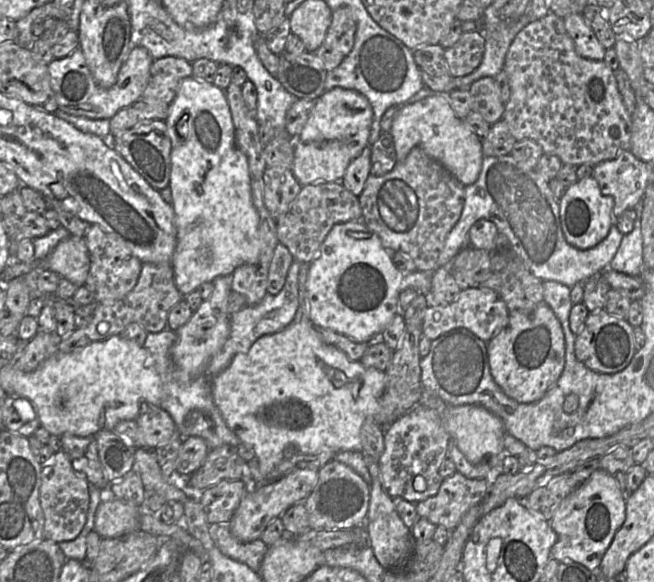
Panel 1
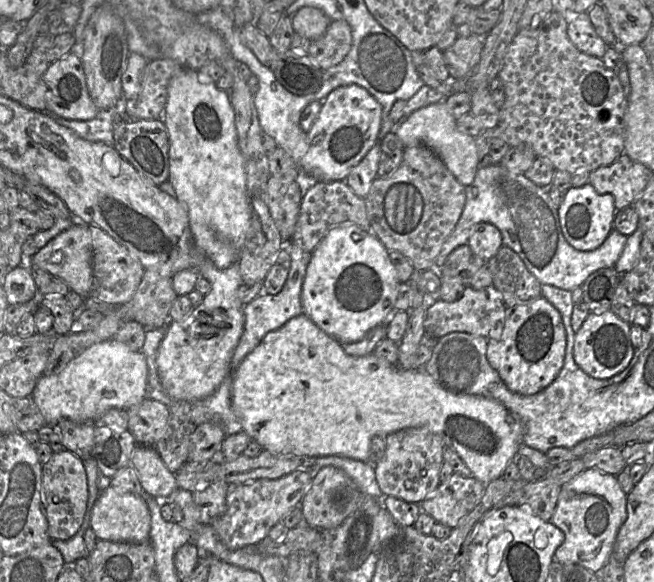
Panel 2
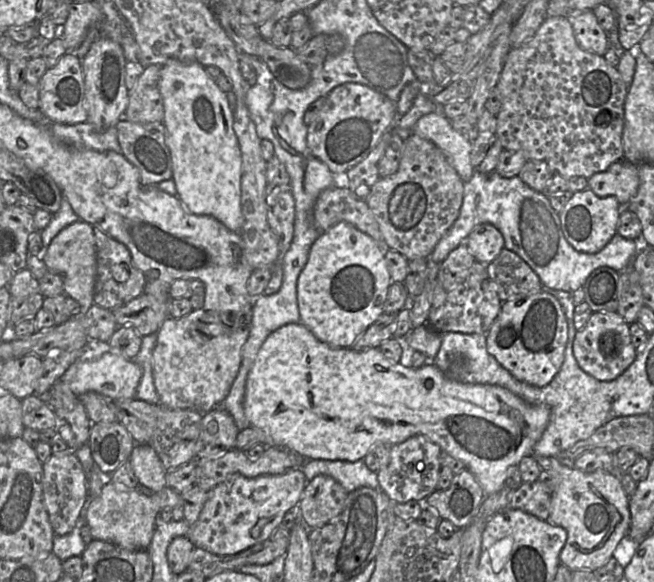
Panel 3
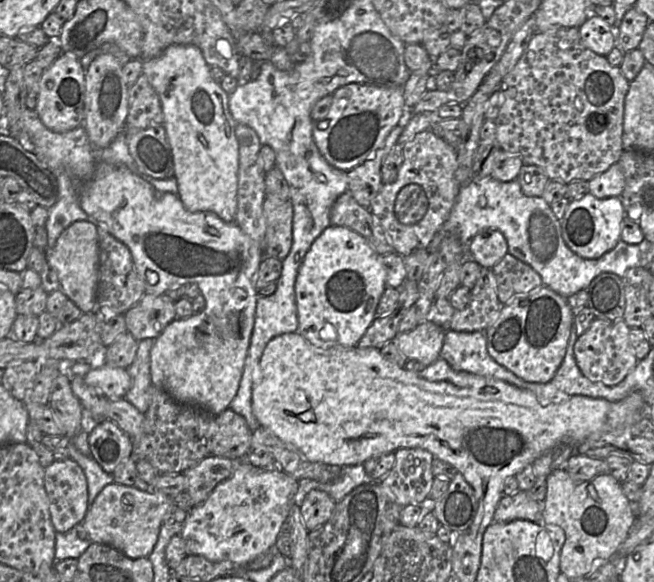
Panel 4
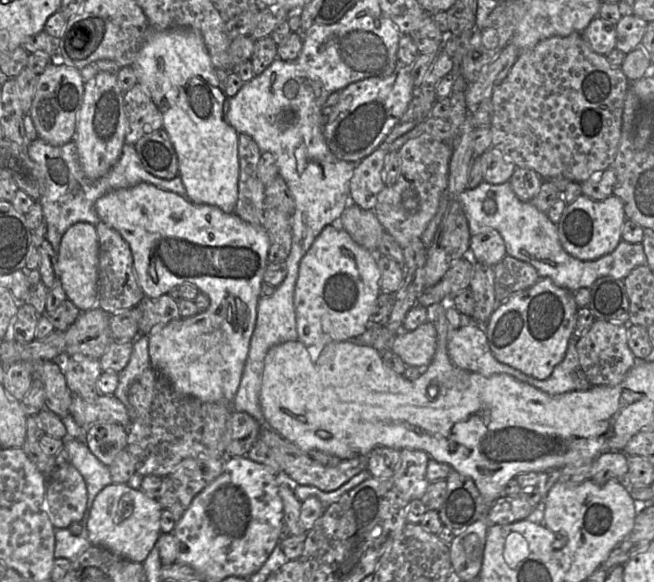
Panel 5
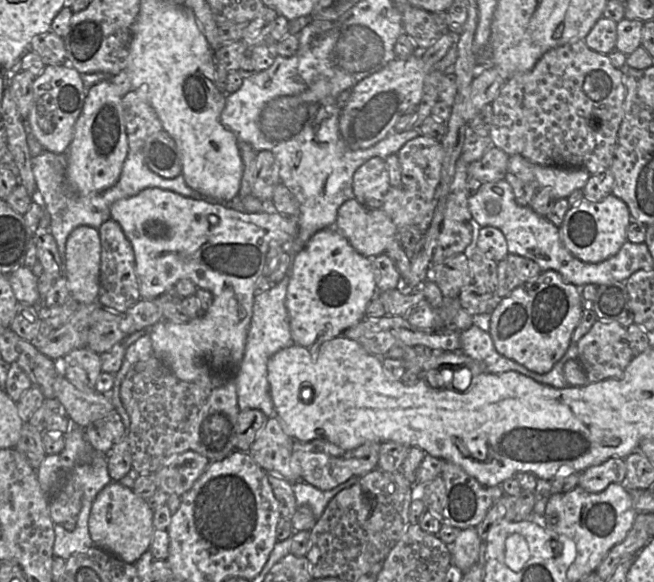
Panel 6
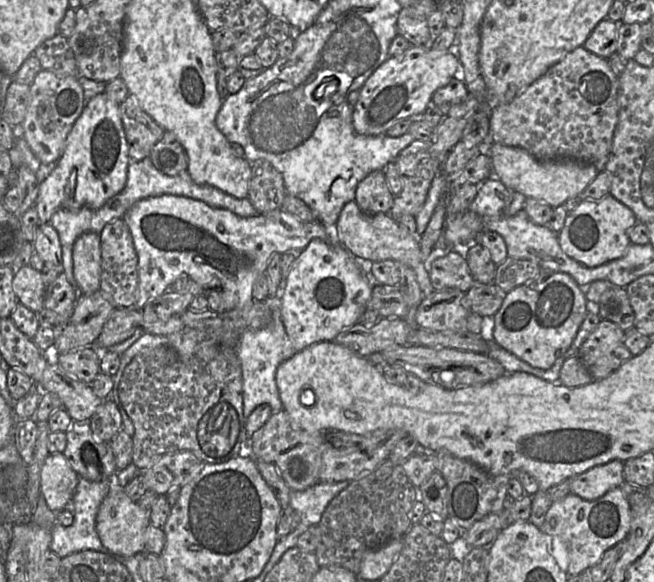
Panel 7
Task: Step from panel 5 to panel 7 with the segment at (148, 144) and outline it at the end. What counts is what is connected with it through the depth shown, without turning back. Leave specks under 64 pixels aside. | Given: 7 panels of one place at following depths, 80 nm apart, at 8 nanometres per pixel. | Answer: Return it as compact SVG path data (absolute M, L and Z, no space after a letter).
M164 131L162 138L152 148L149 158L155 168L167 176L175 176L187 170L187 154L172 132Z

